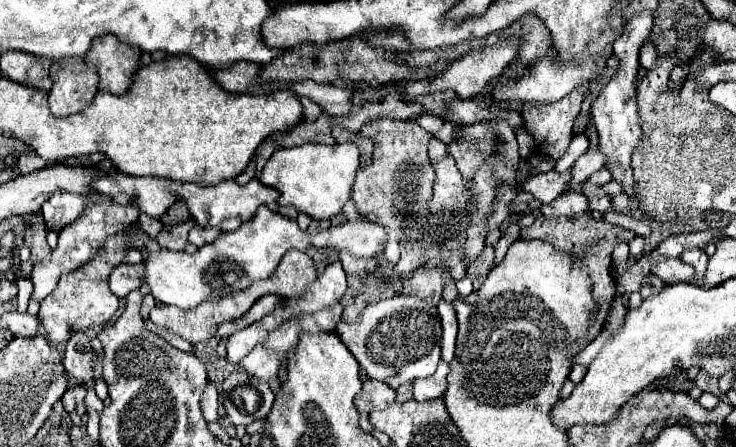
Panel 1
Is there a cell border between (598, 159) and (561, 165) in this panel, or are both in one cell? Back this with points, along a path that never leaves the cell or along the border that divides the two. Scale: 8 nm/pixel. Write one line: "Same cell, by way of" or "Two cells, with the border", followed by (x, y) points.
Two cells, with the border (571, 169), (571, 167), (574, 165), (574, 162), (576, 162), (576, 160), (580, 158), (580, 156), (583, 156), (589, 149)

